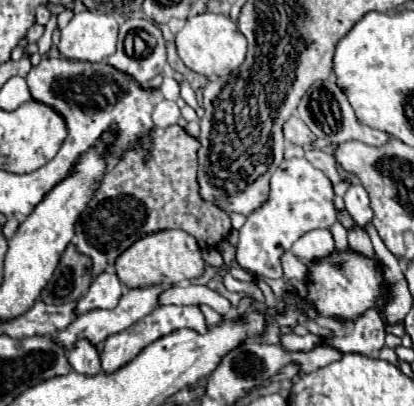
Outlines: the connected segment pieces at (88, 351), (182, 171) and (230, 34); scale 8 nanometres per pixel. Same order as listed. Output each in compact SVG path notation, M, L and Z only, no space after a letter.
M79 341L77 347L67 353L67 359L75 373L97 375L101 371L101 361L99 361L97 349L89 341Z
M171 125L167 129L153 129L153 151L147 163L143 163L143 151L127 151L123 159L119 161L111 161L103 179L99 181L99 187L95 189L91 201L87 203L85 211L79 215L77 223L75 223L75 249L77 253L85 255L91 259L91 275L99 275L103 273L109 265L113 265L117 261L117 257L127 251L127 247L131 247L135 241L139 241L141 237L147 237L151 233L157 231L165 231L165 229L181 229L187 231L189 235L193 235L199 243L201 249L211 249L215 245L219 245L223 239L227 239L229 231L231 231L231 221L229 215L225 211L221 211L219 207L203 201L197 193L197 149L199 149L199 141L191 135L185 133L183 127L179 125Z
M218 1L214 4L214 10L187 17L183 29L177 33L175 37L175 45L177 45L177 53L181 57L181 61L195 73L211 77L211 75L229 75L233 69L237 69L247 53L247 39L243 37L243 33L237 29L237 23L231 21L229 15L220 14L222 2Z

